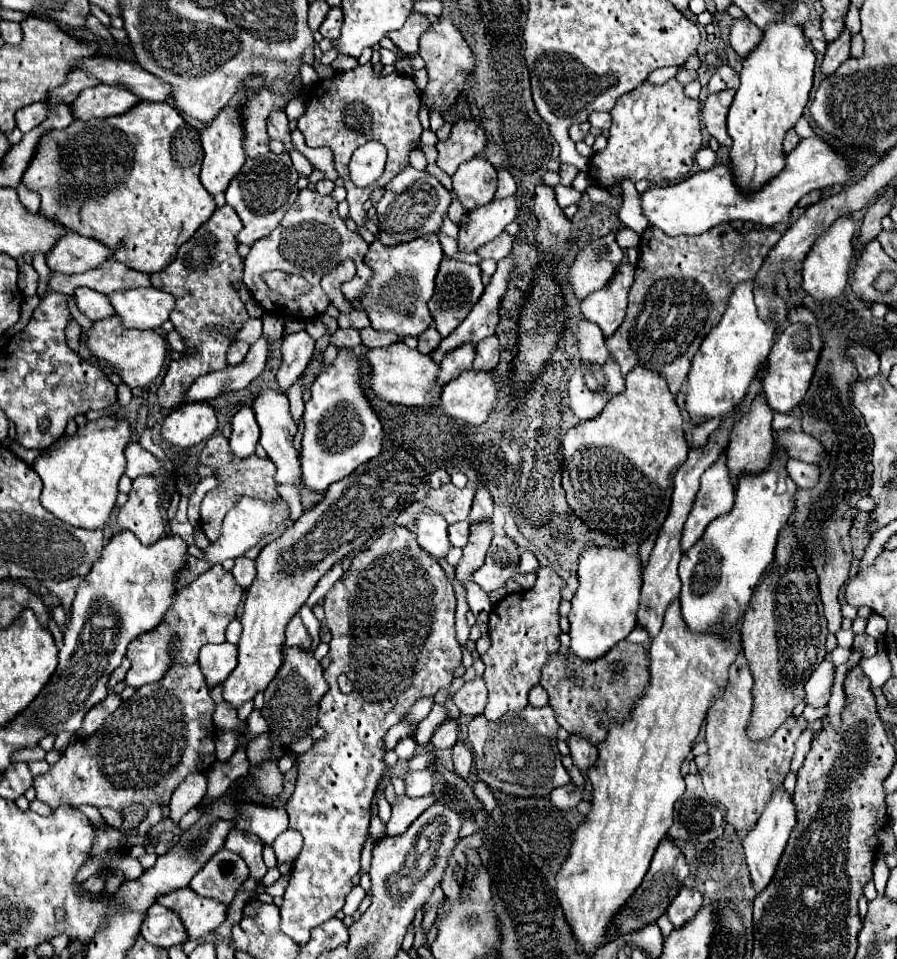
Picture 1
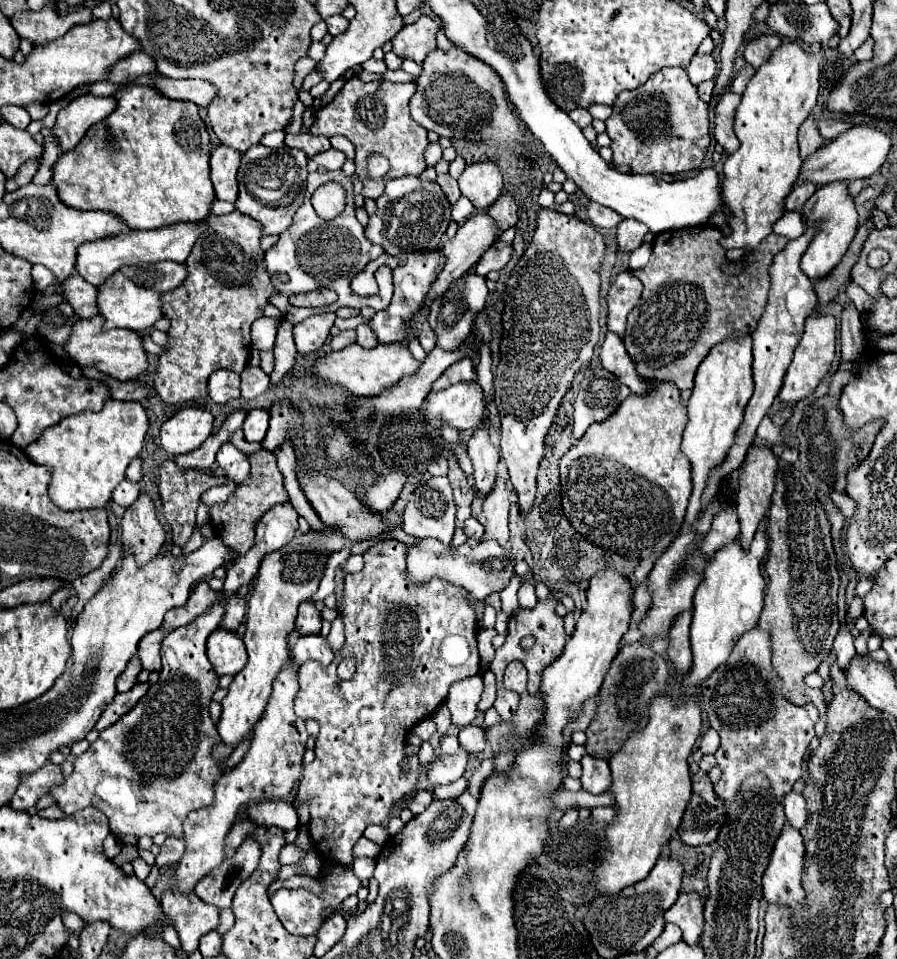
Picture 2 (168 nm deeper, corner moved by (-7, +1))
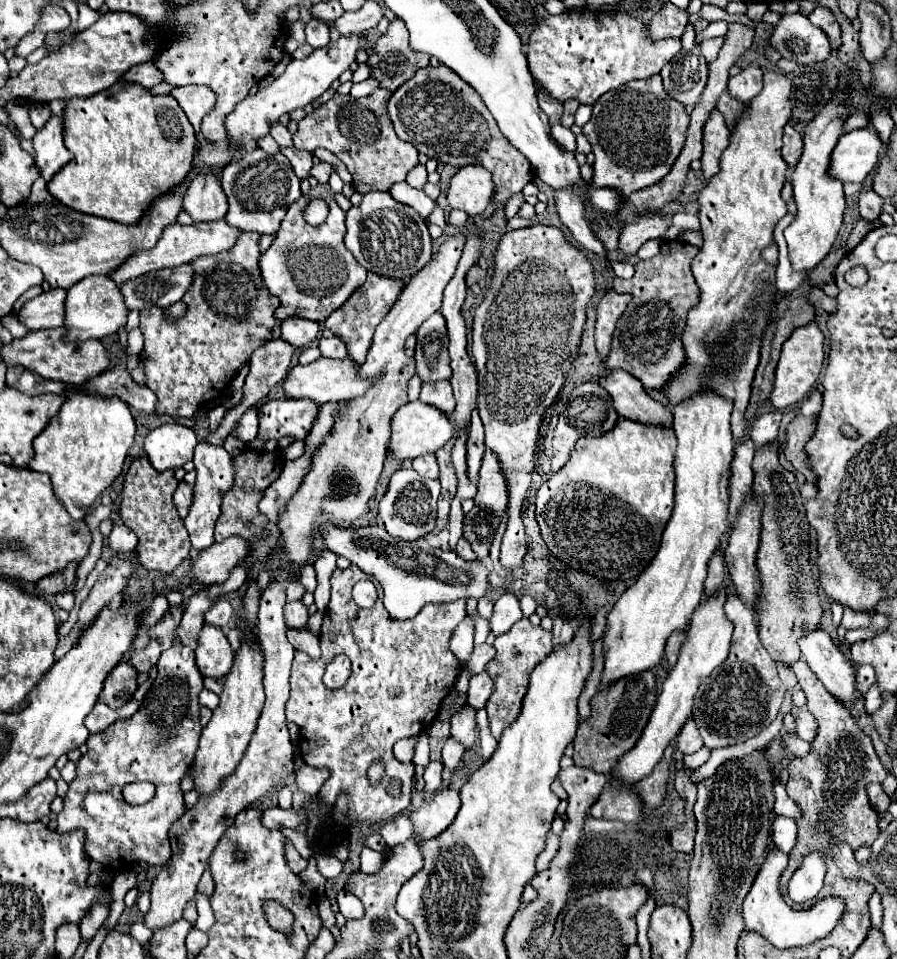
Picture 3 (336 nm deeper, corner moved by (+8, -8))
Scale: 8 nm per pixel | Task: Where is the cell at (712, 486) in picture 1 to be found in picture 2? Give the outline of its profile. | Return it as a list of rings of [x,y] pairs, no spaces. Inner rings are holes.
[[[728,506],[728,508],[720,510],[718,514],[714,514],[712,526],[700,542],[700,550],[710,558],[720,546],[736,540],[738,534],[740,534],[740,522],[738,522],[736,508]]]

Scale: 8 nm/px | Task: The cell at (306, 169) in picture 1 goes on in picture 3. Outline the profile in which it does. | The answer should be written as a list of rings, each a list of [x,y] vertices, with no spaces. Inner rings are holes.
[[[317,163],[317,165],[313,165],[311,175],[313,175],[317,181],[327,183],[327,181],[329,181],[329,175],[331,175],[331,165],[329,165],[329,163]]]

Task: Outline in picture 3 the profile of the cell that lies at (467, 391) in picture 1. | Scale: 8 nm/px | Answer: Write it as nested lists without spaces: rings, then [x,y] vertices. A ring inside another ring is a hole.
[[[415,401],[415,403],[407,403],[405,407],[401,407],[391,417],[389,451],[391,451],[393,459],[397,459],[397,461],[407,461],[407,459],[411,461],[415,457],[421,457],[421,455],[427,455],[427,453],[435,453],[451,437],[453,437],[453,425],[449,423],[449,419],[445,419],[445,415],[441,415],[441,411],[437,411],[435,407],[429,407],[427,403]]]

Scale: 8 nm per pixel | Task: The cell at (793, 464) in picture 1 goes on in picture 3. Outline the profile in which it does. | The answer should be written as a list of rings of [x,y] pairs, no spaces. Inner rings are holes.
[[[781,411],[761,415],[755,421],[751,421],[751,425],[747,429],[747,437],[755,443],[755,447],[761,447],[769,441],[777,441],[779,421],[781,421]]]

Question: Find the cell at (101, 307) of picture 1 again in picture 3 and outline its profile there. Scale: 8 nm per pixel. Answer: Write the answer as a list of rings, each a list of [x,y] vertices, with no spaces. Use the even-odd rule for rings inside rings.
[[[51,289],[47,293],[41,293],[39,297],[27,301],[19,311],[15,311],[15,317],[31,331],[49,329],[49,327],[61,327],[63,325],[63,301],[67,291]]]

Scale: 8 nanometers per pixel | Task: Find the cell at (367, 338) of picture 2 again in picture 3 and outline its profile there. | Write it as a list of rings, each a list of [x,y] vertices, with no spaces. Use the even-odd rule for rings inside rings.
[[[321,337],[321,339],[319,339],[319,351],[321,351],[321,357],[333,357],[333,359],[343,359],[343,357],[347,357],[345,345],[343,345],[341,339],[337,339],[337,337],[331,337],[331,339]]]

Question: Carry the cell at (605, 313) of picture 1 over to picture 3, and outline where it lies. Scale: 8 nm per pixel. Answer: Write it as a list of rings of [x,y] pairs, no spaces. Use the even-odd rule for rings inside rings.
[[[607,291],[597,305],[597,323],[595,323],[595,345],[599,355],[605,359],[611,349],[611,335],[615,331],[617,319],[623,315],[631,297],[627,293]]]

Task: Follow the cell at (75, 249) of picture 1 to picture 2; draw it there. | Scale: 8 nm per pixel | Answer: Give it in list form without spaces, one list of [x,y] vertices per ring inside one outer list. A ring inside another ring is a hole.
[[[208,218],[200,224],[176,224],[176,226],[166,226],[158,230],[130,230],[128,234],[116,234],[116,236],[106,236],[98,238],[92,242],[84,242],[78,248],[76,254],[76,272],[90,284],[98,286],[104,280],[108,280],[116,270],[122,266],[130,264],[140,264],[140,262],[160,262],[160,260],[172,260],[172,262],[184,262],[198,238],[198,234],[208,226]]]

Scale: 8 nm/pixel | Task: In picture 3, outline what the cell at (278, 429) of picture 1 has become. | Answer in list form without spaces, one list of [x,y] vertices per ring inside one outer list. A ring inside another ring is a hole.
[[[323,527],[325,545],[335,555],[349,559],[353,565],[373,575],[385,591],[385,607],[393,619],[411,619],[425,603],[443,603],[453,599],[481,599],[487,593],[489,571],[481,561],[463,561],[453,551],[431,547],[425,539],[403,541],[393,539],[383,527],[361,527],[361,529],[339,529]]]

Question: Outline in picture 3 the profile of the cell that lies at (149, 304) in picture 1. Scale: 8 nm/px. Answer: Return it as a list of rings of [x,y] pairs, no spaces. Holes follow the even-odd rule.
[[[89,275],[81,283],[75,283],[67,289],[65,299],[65,335],[63,341],[87,341],[101,339],[107,335],[115,335],[119,327],[127,323],[127,307],[123,303],[123,295],[113,283],[113,279],[103,275]]]

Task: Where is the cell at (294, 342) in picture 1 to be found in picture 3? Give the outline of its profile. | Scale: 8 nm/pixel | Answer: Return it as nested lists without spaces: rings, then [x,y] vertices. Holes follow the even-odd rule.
[[[287,317],[285,321],[281,321],[281,339],[303,349],[317,337],[319,328],[319,323],[315,321],[303,317]]]

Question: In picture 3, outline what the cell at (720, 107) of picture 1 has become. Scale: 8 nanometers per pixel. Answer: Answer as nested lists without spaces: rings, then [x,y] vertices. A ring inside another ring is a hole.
[[[715,109],[711,119],[705,123],[703,133],[703,157],[701,157],[701,171],[705,179],[711,179],[719,173],[719,157],[729,145],[731,131],[727,129],[723,115]]]

